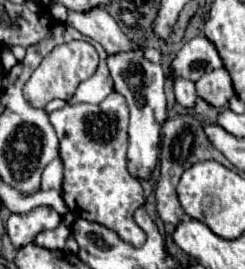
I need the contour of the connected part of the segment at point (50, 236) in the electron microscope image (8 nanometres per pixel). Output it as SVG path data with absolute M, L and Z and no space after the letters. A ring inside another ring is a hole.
M66 213L62 215L62 221L56 229L50 229L50 231L42 231L34 237L34 243L40 245L40 247L46 247L46 249L64 249L64 241L68 239L70 235L70 227L74 223L74 215L72 213Z

